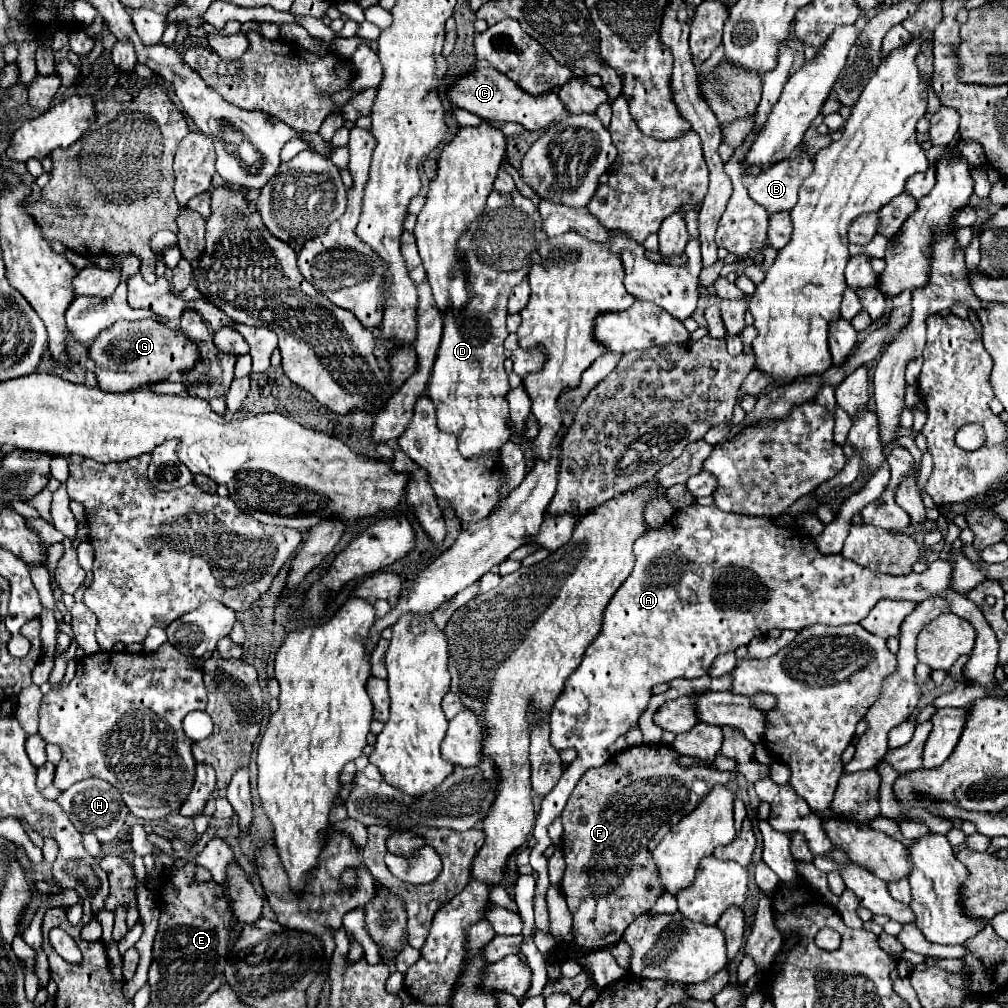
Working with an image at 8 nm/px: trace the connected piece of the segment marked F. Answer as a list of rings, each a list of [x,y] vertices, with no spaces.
[[[657,743],[637,745],[633,749],[629,747],[615,755],[611,761],[607,761],[603,767],[589,769],[587,773],[583,773],[581,781],[575,785],[561,813],[561,849],[565,853],[565,875],[561,881],[561,891],[573,915],[571,947],[577,947],[575,951],[597,951],[615,945],[621,939],[625,927],[633,921],[633,917],[649,911],[655,905],[663,889],[661,879],[657,877],[657,867],[653,865],[653,849],[715,783],[727,783],[727,779],[731,779],[731,773],[727,771],[715,771],[705,767],[683,769],[675,763],[675,759],[677,753],[669,745]]]

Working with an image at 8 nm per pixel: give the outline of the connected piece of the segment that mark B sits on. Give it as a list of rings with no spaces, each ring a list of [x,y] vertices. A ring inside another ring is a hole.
[[[803,145],[791,153],[789,159],[765,169],[749,187],[749,197],[757,201],[769,215],[791,211],[797,203],[797,191],[805,177],[813,173],[813,159],[807,157]]]

